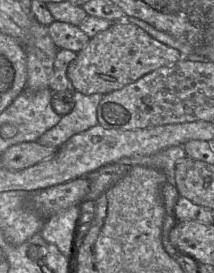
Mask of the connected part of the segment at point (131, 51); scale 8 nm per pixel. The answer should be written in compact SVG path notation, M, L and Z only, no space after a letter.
M126 21L114 22L94 37L69 64L70 88L84 95L109 94L137 81L159 68L174 65L184 56Z

